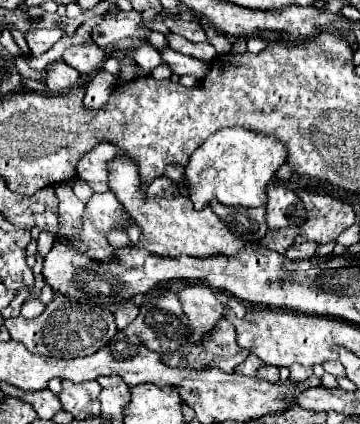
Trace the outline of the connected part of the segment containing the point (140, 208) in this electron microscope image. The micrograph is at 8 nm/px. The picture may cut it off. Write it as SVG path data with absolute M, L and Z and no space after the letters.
M126 154L114 156L114 160L108 162L108 188L114 192L114 196L118 198L118 202L122 204L124 212L130 218L124 224L124 228L114 228L108 232L108 244L112 244L114 248L132 244L126 234L126 228L130 224L136 224L142 232L140 244L136 244L136 246L144 246L146 250L150 250L152 254L158 254L158 256L170 256L170 258L176 258L182 254L196 256L196 258L206 258L206 256L214 256L214 254L232 256L238 250L242 250L244 246L248 246L248 242L242 242L236 236L232 236L232 232L212 212L210 206L196 210L194 204L186 196L180 196L180 194L176 194L172 200L148 198L146 188L138 174L138 164L136 164L136 160L132 160Z

